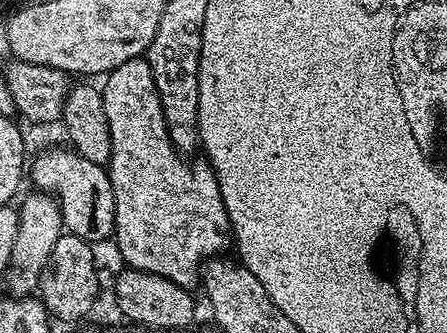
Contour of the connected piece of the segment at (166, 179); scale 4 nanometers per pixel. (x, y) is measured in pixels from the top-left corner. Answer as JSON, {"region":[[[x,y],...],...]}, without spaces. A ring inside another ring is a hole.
{"region":[[[146,57],[134,58],[133,60],[125,60],[125,64],[121,64],[116,70],[112,70],[106,75],[105,81],[102,83],[101,89],[103,99],[105,100],[105,116],[109,116],[109,136],[113,140],[113,152],[111,153],[111,161],[109,163],[109,173],[111,183],[113,184],[113,200],[115,201],[115,233],[113,235],[113,243],[119,249],[119,254],[124,258],[126,265],[132,270],[144,270],[145,272],[153,272],[157,276],[165,276],[165,280],[169,280],[178,286],[186,288],[194,287],[200,281],[201,267],[208,260],[216,257],[220,253],[219,250],[223,245],[228,245],[229,235],[231,234],[232,215],[227,215],[227,202],[223,199],[224,187],[221,185],[220,175],[215,174],[215,170],[207,162],[195,162],[190,166],[188,159],[175,149],[174,144],[170,142],[169,132],[166,130],[165,116],[162,115],[161,100],[158,99],[157,88],[154,86],[153,72]]]}

